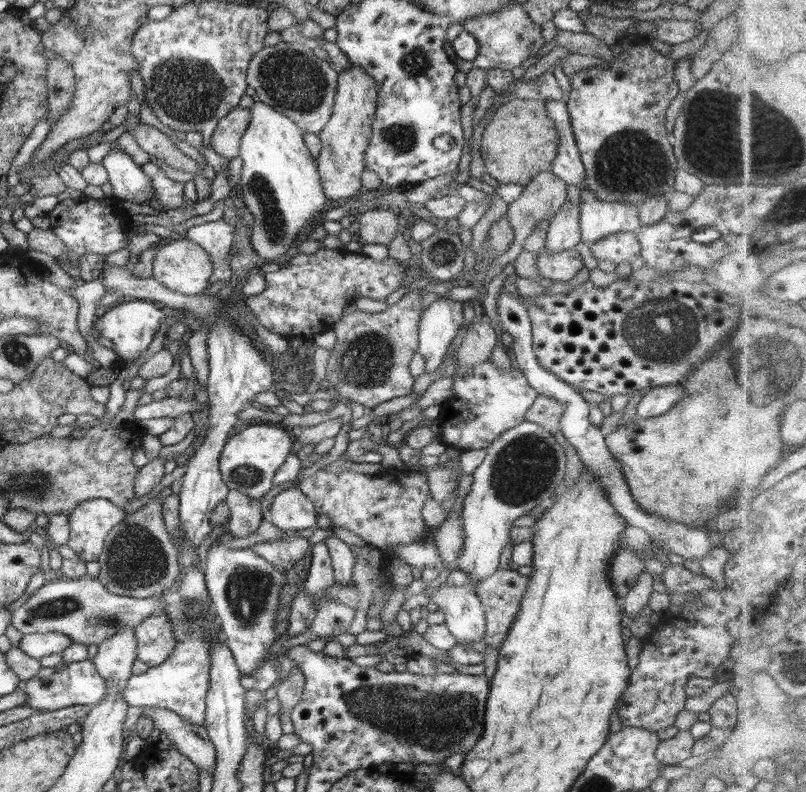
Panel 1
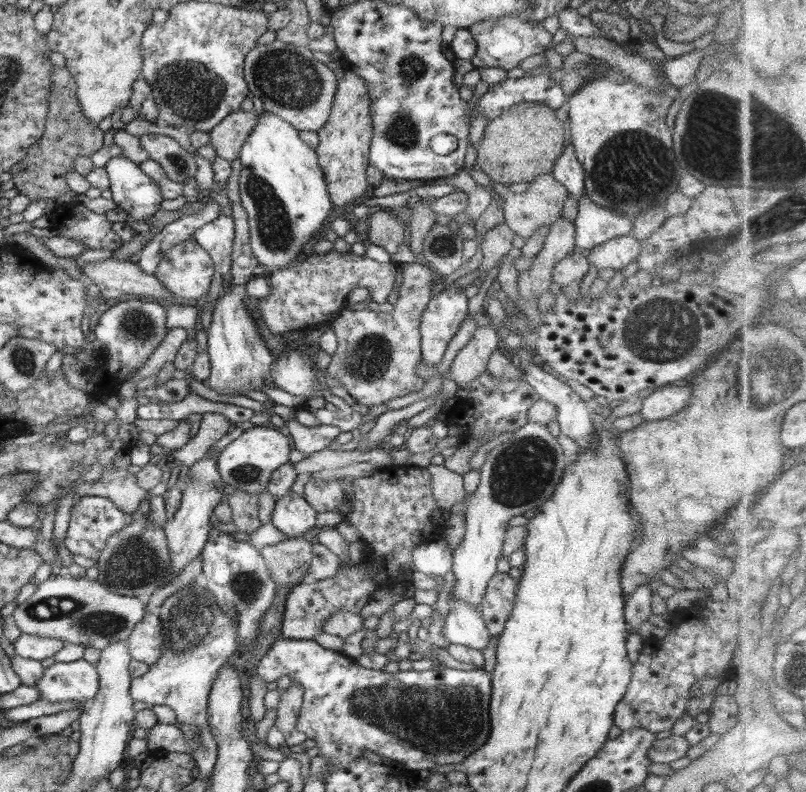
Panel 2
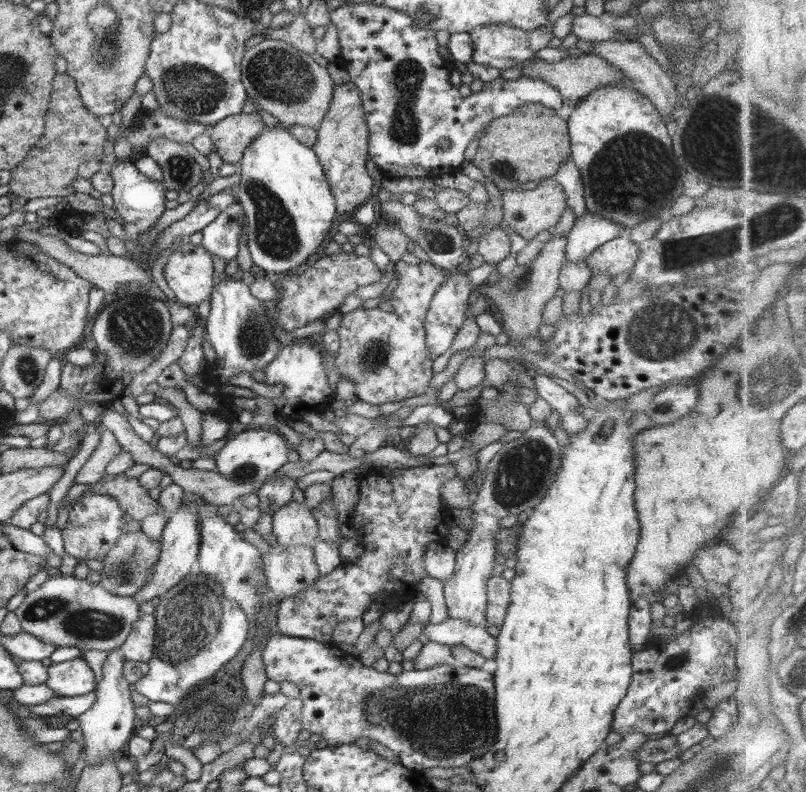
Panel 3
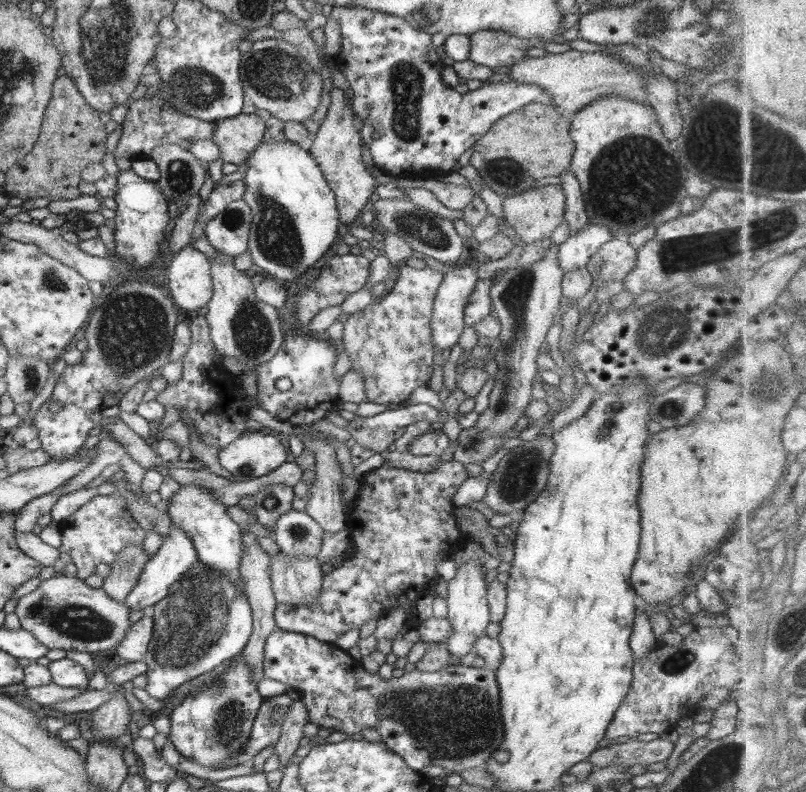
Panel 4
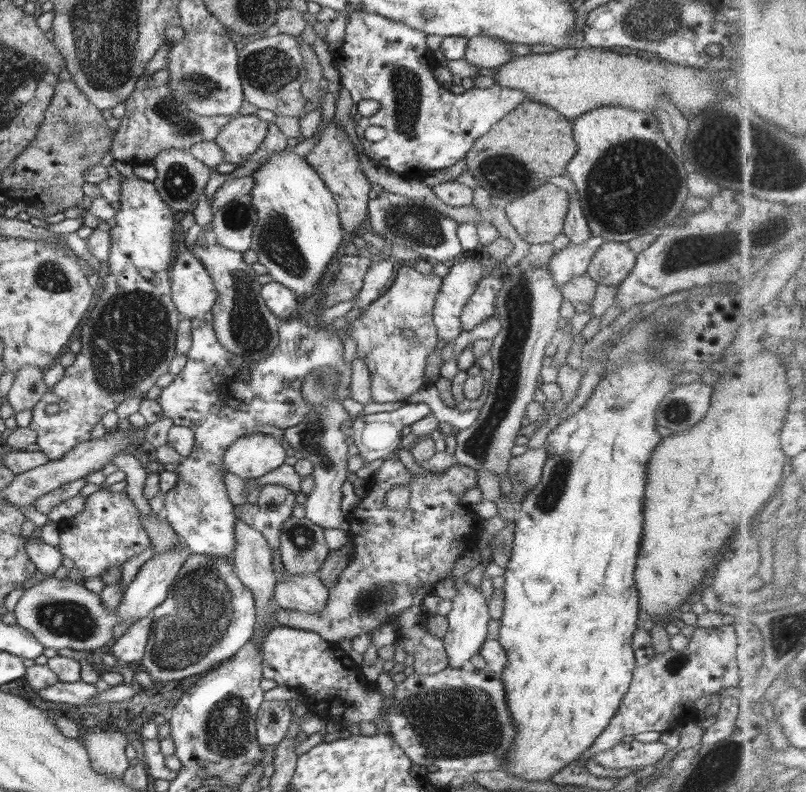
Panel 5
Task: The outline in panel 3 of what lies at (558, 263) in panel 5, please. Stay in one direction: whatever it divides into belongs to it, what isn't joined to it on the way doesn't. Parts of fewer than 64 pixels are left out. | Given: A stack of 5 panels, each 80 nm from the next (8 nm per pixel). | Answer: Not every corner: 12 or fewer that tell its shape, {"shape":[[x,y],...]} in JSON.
{"shape":[[587,213],[567,233],[568,263],[627,235],[622,225]]}

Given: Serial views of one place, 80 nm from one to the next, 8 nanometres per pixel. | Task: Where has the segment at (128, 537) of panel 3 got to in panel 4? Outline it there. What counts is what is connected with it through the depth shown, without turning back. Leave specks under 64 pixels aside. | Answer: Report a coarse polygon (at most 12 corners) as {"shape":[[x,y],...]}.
{"shape":[[142,544],[127,546],[102,590],[122,602],[150,560]]}

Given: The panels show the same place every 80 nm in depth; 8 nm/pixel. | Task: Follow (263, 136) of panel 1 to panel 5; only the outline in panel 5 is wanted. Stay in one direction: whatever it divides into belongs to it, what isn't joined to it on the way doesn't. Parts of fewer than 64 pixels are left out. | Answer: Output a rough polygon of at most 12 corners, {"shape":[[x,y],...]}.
{"shape":[[285,149],[252,174],[250,249],[314,297],[342,246],[334,194]]}

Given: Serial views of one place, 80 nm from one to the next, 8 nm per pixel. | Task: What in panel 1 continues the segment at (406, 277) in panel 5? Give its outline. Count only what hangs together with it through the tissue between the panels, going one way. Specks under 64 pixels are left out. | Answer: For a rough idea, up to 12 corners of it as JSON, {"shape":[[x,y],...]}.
{"shape":[[423,296],[334,330],[324,386],[367,411],[414,388]]}

